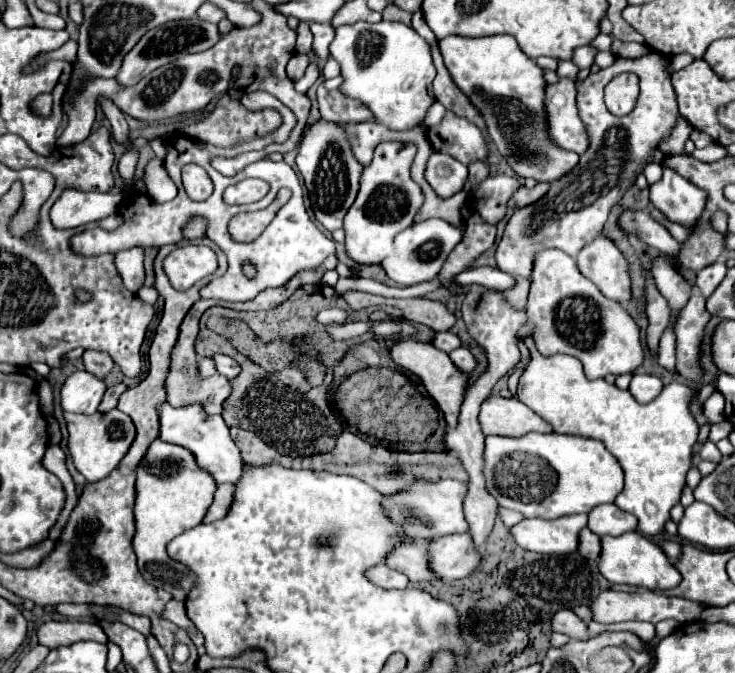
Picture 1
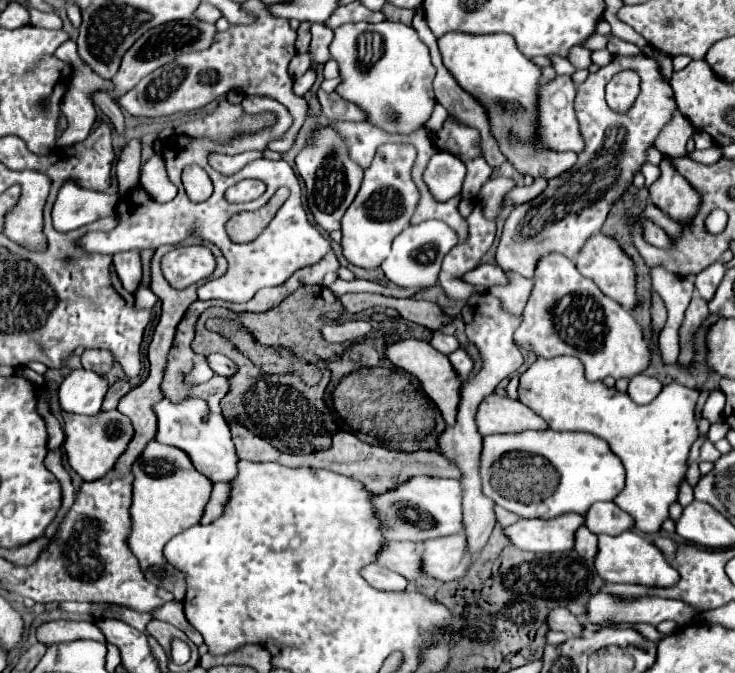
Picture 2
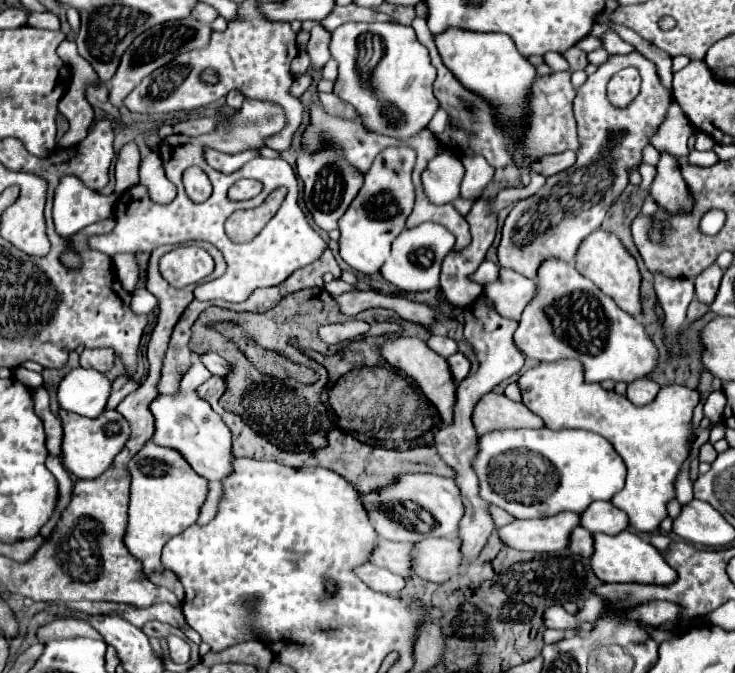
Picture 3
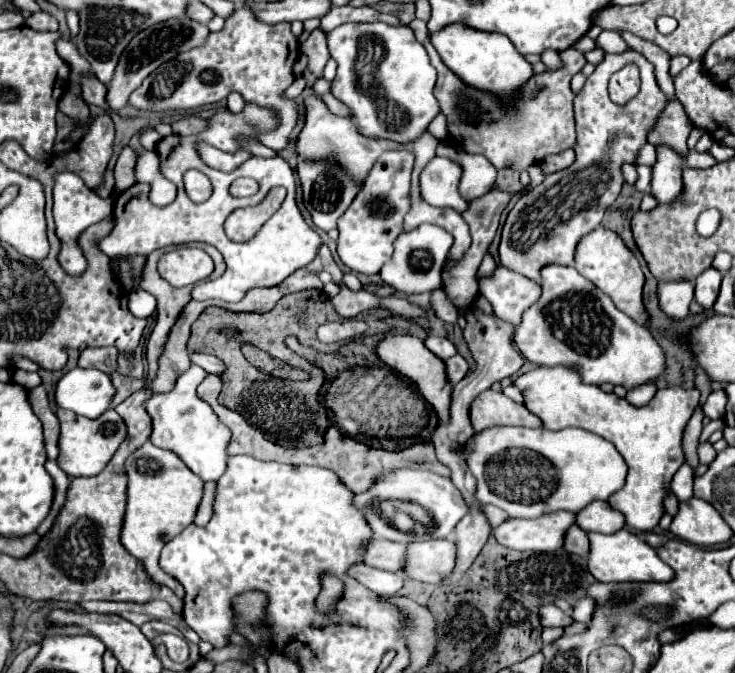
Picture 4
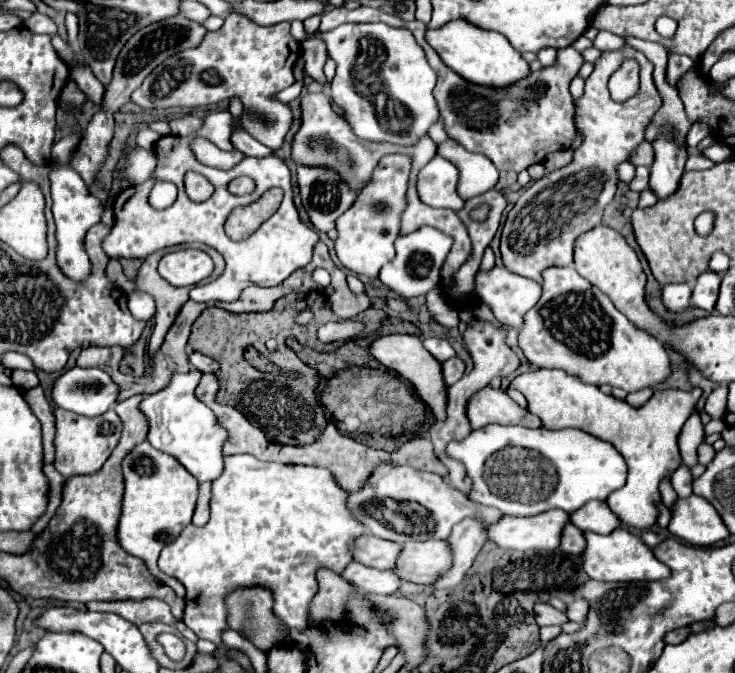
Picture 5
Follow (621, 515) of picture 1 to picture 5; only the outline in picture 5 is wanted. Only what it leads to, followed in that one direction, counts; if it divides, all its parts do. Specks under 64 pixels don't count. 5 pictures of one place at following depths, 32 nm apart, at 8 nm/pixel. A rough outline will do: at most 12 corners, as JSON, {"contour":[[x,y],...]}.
{"contour":[[592,500],[572,512],[580,530],[608,534],[620,526],[602,500]]}

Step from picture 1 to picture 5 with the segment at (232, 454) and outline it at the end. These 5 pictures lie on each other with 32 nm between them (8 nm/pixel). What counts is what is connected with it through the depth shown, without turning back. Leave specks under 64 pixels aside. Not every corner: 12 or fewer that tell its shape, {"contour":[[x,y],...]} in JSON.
{"contour":[[202,372],[142,396],[146,440],[202,484],[226,432],[194,396]]}

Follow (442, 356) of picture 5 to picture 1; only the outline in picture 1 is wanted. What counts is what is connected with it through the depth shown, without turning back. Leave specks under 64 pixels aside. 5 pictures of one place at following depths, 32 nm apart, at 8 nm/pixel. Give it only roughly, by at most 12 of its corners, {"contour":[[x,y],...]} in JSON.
{"contour":[[436,332],[432,346],[448,354],[460,346],[456,334]]}

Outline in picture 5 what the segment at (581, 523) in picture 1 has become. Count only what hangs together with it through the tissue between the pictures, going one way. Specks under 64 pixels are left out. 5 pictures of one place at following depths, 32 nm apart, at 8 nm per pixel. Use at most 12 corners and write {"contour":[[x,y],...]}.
{"contour":[[568,512],[502,516],[486,524],[506,550],[556,550]]}

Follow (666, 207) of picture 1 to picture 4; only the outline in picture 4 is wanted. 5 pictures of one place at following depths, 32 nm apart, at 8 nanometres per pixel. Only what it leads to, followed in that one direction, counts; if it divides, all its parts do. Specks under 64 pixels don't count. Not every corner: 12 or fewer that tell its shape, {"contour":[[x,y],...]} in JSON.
{"contour":[[656,146],[652,196],[670,202],[682,192],[684,156]]}

